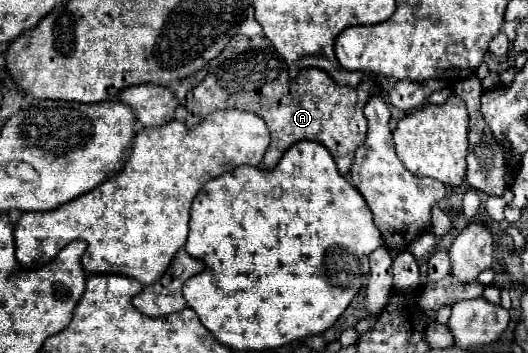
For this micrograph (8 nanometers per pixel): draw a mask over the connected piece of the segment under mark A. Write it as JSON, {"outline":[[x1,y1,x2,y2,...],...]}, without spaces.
{"outline":[[274,47,248,49,232,59,226,59,212,69,206,79,186,95,186,125,192,129,214,109,244,109,260,115,272,135,272,143,264,157,264,167,274,169,282,155,298,141,312,139,322,143,334,157,338,171,346,175,354,161,354,151,364,143,366,117,364,105,370,101,378,85,376,77,366,77,356,87,338,85,322,69,302,69,296,79,290,79,284,59]]}

